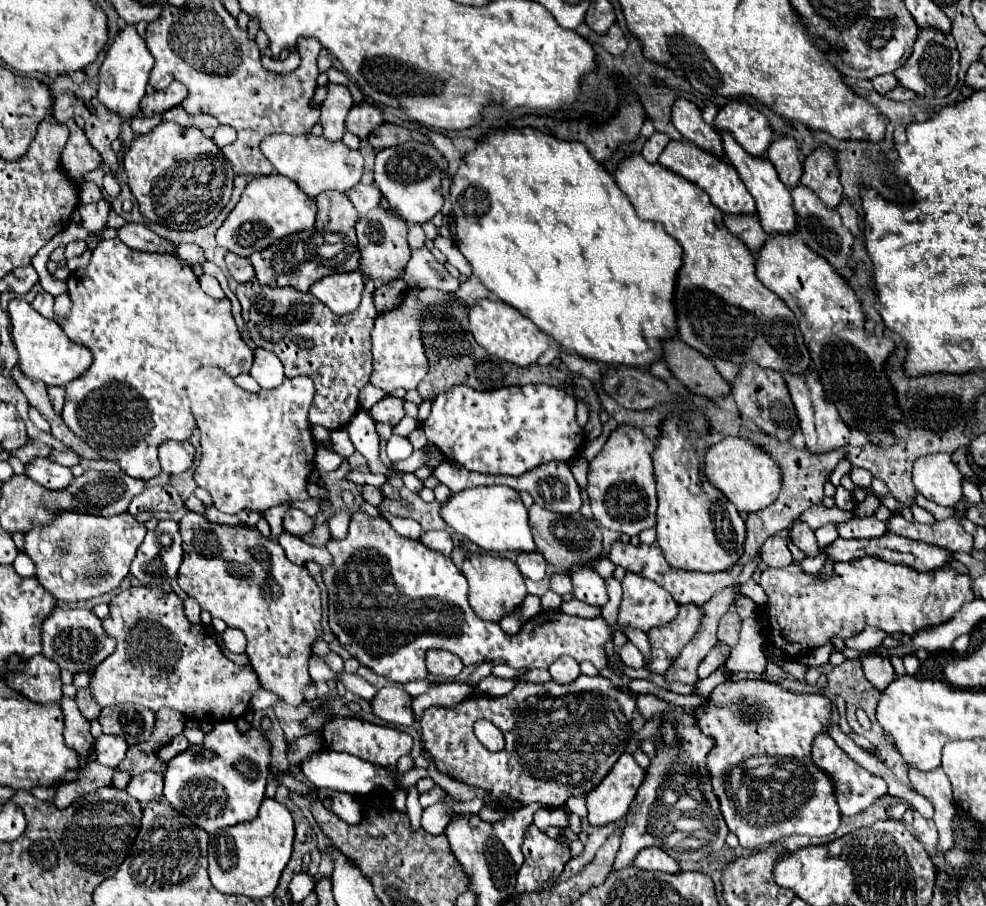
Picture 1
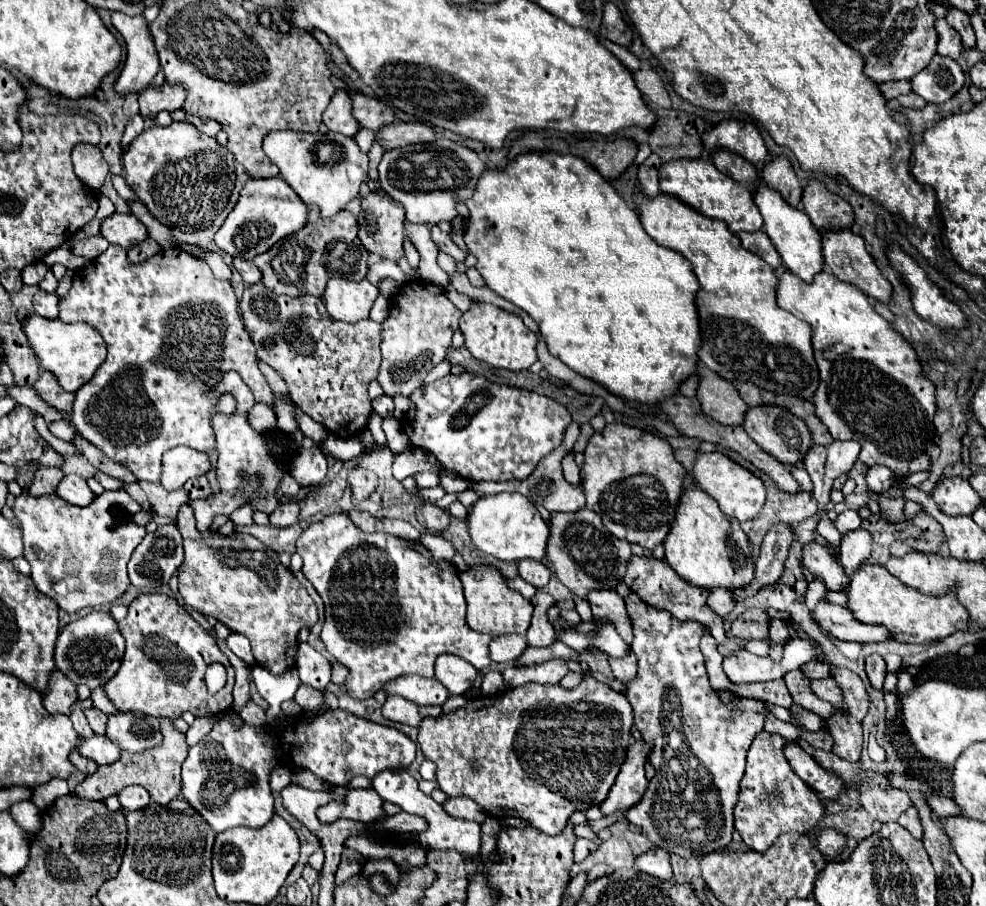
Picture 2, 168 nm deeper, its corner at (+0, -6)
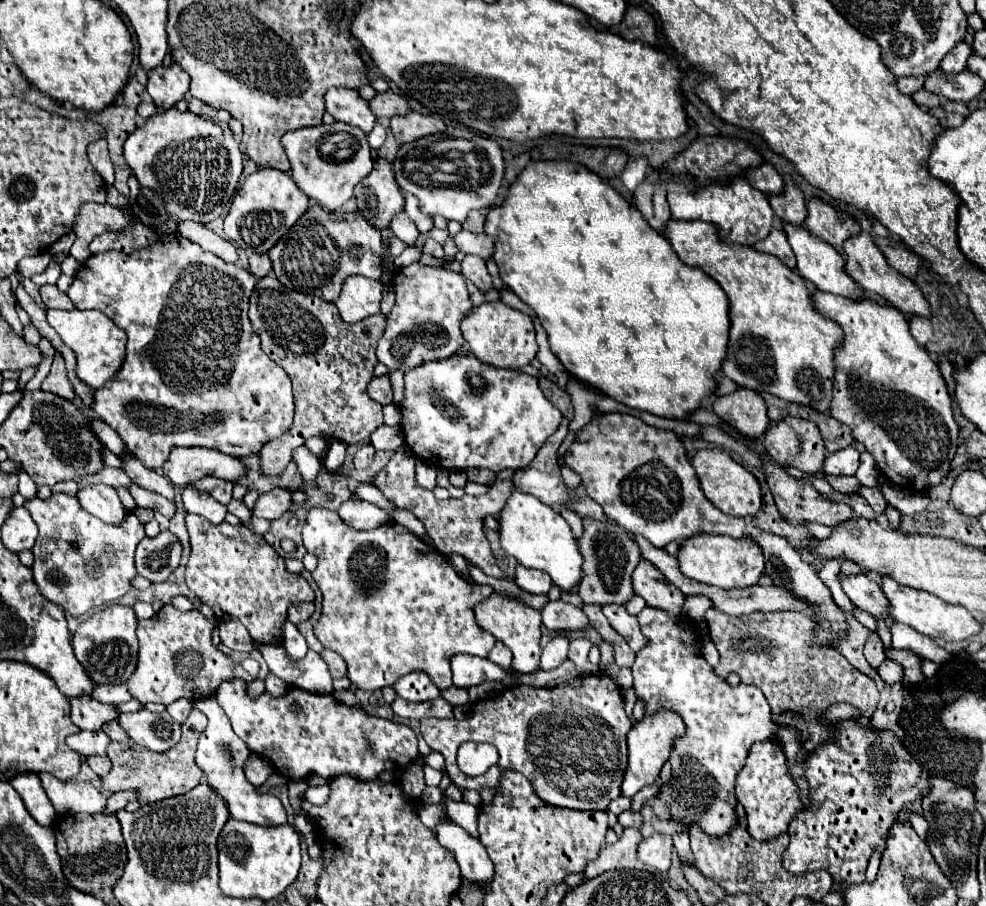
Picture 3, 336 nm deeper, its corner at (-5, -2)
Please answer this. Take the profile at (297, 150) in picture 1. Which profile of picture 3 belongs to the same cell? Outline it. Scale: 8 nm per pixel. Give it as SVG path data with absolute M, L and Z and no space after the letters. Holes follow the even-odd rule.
M340 123L334 125L318 125L318 127L302 127L296 131L288 131L280 143L290 159L290 171L296 187L308 195L308 199L316 201L326 211L340 209L354 193L354 187L372 171L374 161L370 155L370 145L366 135Z

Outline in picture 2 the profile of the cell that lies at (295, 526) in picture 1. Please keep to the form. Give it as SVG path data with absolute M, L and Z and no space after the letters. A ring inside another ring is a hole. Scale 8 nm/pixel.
M287 503L287 505L279 505L269 515L269 521L275 527L289 527L289 525L297 523L297 517L299 517L299 505L297 503Z

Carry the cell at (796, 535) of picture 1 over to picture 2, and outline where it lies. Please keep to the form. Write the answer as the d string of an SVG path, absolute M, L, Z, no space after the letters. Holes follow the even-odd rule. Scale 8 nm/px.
M809 543L803 547L803 567L807 567L831 591L845 591L849 585L849 575L845 569L839 561L835 561L829 549L819 543Z

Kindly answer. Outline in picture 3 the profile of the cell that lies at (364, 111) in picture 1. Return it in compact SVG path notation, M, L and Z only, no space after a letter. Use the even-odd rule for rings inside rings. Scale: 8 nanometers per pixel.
M384 91L384 93L376 93L376 97L370 101L370 111L378 117L378 119L384 119L384 117L394 117L394 115L406 115L408 113L408 103L392 93L392 91Z

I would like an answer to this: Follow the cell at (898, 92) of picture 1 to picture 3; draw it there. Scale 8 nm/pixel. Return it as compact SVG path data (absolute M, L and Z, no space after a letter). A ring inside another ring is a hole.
M926 89L916 91L916 93L912 95L912 99L914 99L914 103L916 103L920 109L934 109L934 107L938 107L938 105L940 105L938 95L934 95L934 93L926 91Z

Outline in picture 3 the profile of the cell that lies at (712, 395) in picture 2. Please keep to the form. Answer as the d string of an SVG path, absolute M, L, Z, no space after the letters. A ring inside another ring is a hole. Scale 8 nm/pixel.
M738 387L730 395L722 395L722 399L714 399L712 409L720 419L748 437L760 437L770 423L764 399L744 387Z

